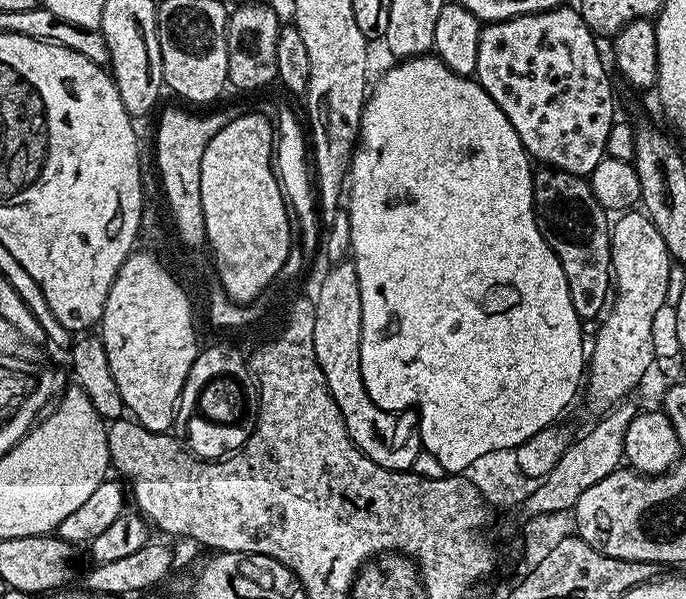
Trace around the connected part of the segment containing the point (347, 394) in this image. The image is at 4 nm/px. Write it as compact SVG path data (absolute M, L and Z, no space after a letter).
M351 262L331 265L327 269L320 289L314 293L316 317L314 318L314 354L318 366L322 366L322 374L326 378L326 386L338 406L340 415L346 422L348 437L354 441L361 452L365 452L378 466L389 468L392 472L407 472L411 469L416 455L422 451L419 435L396 436L397 417L385 412L366 394L366 386L362 382L360 369L360 339L362 338L362 294L358 290L358 270Z

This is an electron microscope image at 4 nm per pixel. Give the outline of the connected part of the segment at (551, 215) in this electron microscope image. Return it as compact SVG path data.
M547 166L533 175L532 199L536 201L538 230L554 250L558 262L562 262L574 310L581 321L595 321L605 311L614 284L609 213L604 211L585 177Z

